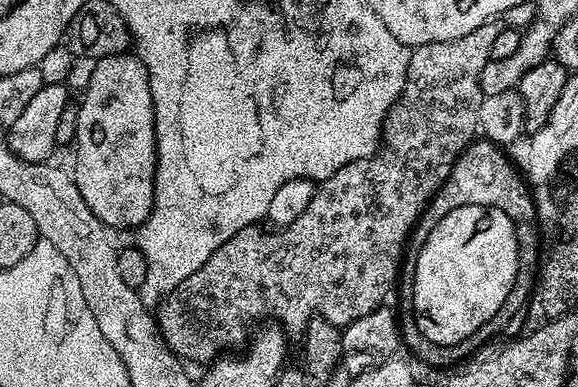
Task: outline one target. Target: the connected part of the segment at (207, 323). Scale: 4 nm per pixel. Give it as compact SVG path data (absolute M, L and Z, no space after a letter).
M488 20L483 26L471 30L471 34L463 34L463 38L416 45L409 54L407 78L403 90L397 101L393 103L393 109L385 117L383 143L378 147L376 153L370 156L368 160L348 164L346 168L340 168L330 180L324 181L323 188L326 188L326 192L314 191L313 200L307 206L307 210L303 210L303 214L299 214L299 218L295 218L295 222L291 222L291 226L280 230L268 230L269 232L264 232L261 226L239 230L239 234L235 234L222 248L215 250L215 254L211 254L211 258L207 258L207 262L199 265L195 274L191 274L191 278L179 282L179 286L175 286L175 290L171 290L171 294L167 294L165 299L156 305L155 319L161 337L164 338L166 344L175 346L175 351L182 361L190 362L189 360L194 360L195 363L201 364L200 366L208 365L228 349L225 348L228 344L242 343L241 345L244 345L250 335L249 324L263 319L264 316L270 316L273 319L270 321L276 322L289 334L293 334L293 332L304 333L309 320L313 317L329 320L334 327L341 330L344 329L346 324L363 318L363 314L371 314L371 310L380 308L386 303L385 295L388 292L390 295L394 291L401 271L401 258L405 254L405 241L409 239L409 233L417 225L417 219L421 217L421 211L427 207L430 198L439 190L439 186L443 186L447 174L451 174L453 163L459 159L463 149L473 143L478 135L478 120L483 99L479 74L483 74L483 66L489 64L492 46L495 38L499 37L501 30L502 25L497 20Z

